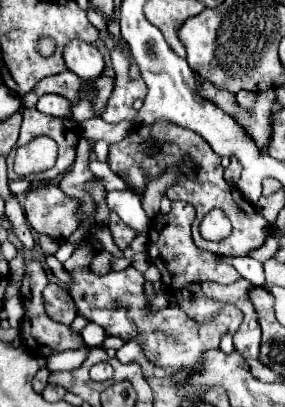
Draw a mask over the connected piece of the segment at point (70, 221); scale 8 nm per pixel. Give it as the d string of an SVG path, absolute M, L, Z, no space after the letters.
M56 184L32 186L24 202L24 214L32 230L54 240L68 238L76 230L76 210L78 204L66 198Z

